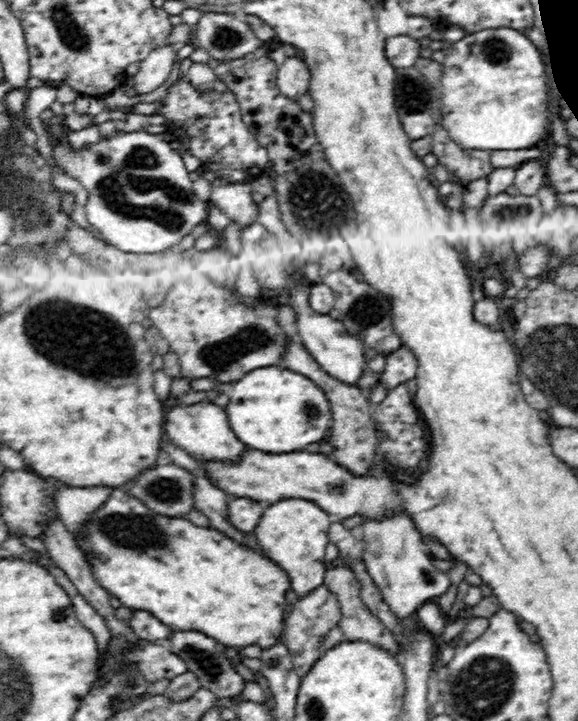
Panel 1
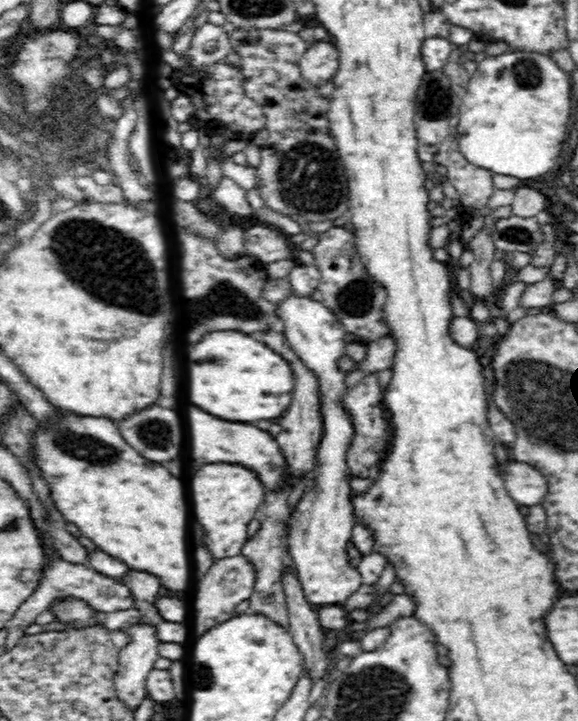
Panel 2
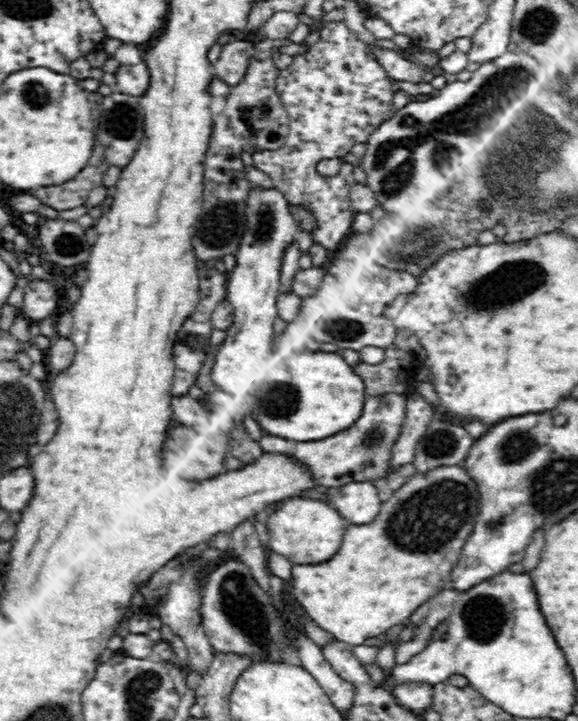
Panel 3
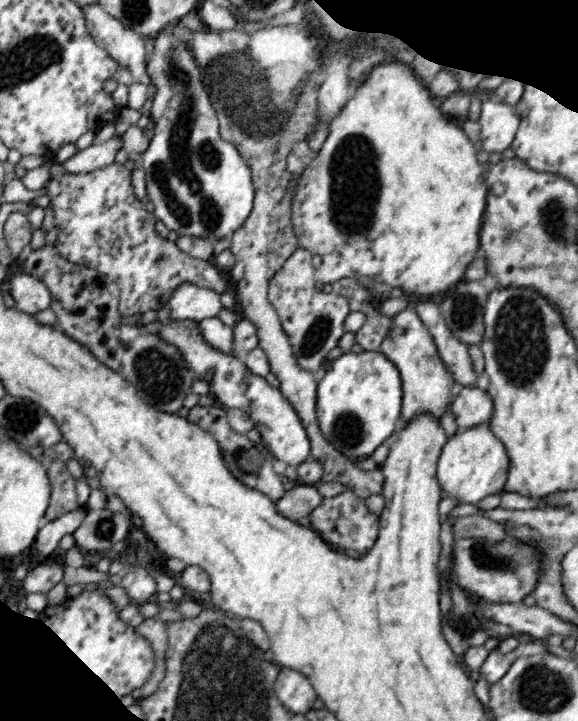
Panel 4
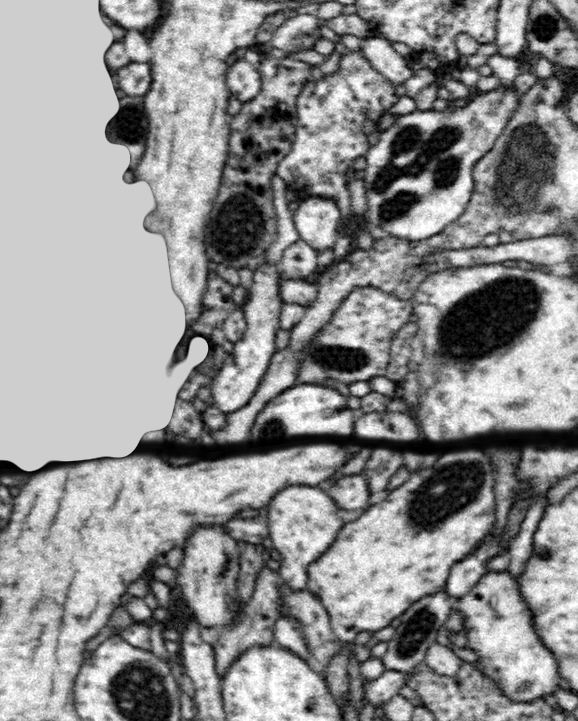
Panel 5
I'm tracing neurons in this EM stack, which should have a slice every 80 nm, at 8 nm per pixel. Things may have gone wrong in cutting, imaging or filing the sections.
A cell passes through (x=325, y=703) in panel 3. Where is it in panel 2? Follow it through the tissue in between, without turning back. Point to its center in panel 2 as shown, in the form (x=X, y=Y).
(x=236, y=676)

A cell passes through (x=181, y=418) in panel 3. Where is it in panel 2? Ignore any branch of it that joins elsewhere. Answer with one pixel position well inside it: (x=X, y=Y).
(x=379, y=353)

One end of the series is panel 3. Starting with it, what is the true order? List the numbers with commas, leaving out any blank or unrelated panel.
3, 4, 5, 1, 2

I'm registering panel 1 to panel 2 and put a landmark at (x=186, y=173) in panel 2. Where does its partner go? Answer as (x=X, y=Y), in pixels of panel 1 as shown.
(x=207, y=220)

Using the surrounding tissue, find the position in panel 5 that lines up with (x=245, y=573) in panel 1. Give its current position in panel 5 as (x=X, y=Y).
(x=358, y=554)

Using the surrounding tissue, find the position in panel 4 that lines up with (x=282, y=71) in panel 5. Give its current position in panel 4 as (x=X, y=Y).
(x=49, y=257)

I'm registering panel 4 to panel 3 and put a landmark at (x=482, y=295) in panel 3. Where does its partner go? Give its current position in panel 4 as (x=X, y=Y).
(x=349, y=199)

